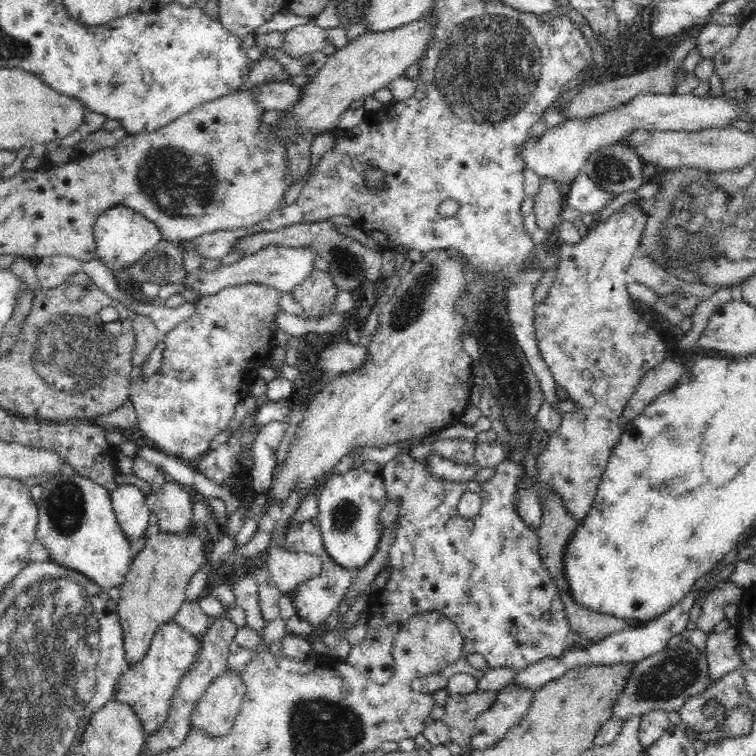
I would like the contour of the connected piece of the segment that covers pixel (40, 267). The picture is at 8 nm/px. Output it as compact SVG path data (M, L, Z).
M67 255L48 256L37 260L35 266L38 285L42 289L56 288L72 275L82 272L83 262Z

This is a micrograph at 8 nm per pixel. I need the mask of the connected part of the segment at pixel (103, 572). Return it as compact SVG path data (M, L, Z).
M62 474L43 484L44 491L37 501L38 522L37 539L46 547L49 558L56 564L75 570L105 589L120 587L130 570L134 554L130 551L130 543L120 528L112 506L110 493L96 482L80 476Z

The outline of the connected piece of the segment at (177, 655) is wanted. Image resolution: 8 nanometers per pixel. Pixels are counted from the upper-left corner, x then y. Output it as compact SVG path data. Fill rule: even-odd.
M176 621L161 624L155 632L147 653L136 666L128 668L117 686L115 701L128 704L142 723L146 735L156 734L168 720L174 692L197 658L201 645L198 637L186 632Z

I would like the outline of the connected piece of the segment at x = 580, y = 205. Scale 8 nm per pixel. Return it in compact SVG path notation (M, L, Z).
M582 170L574 179L570 190L564 194L564 205L582 214L598 215L617 196L602 189Z

